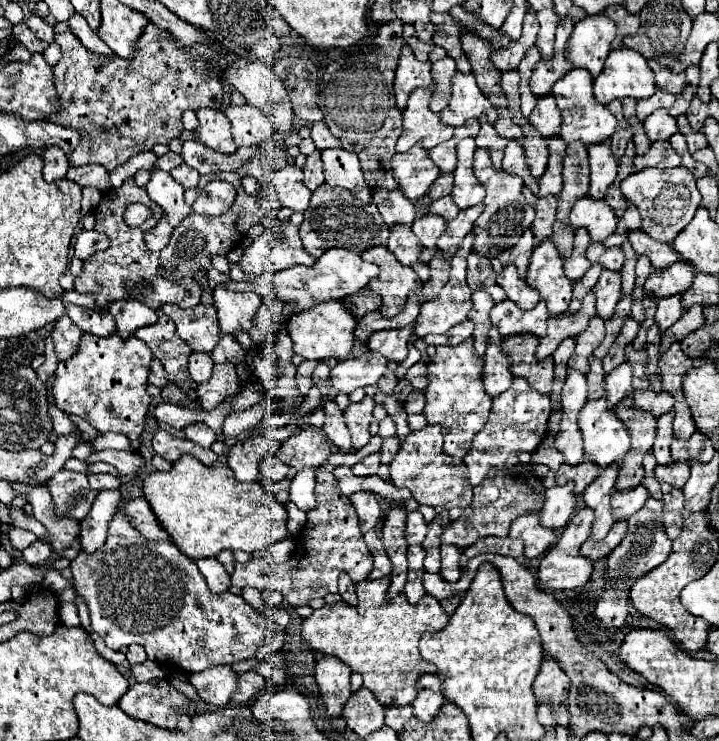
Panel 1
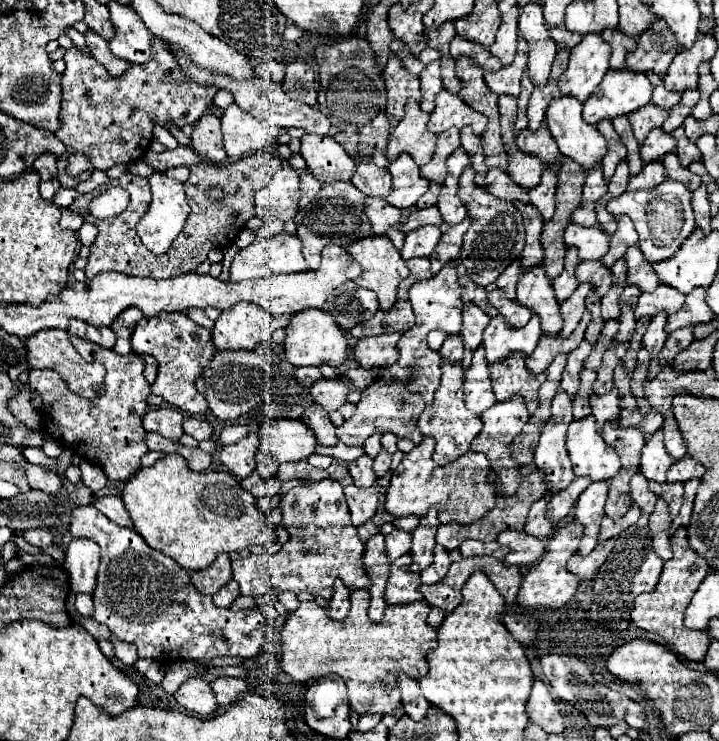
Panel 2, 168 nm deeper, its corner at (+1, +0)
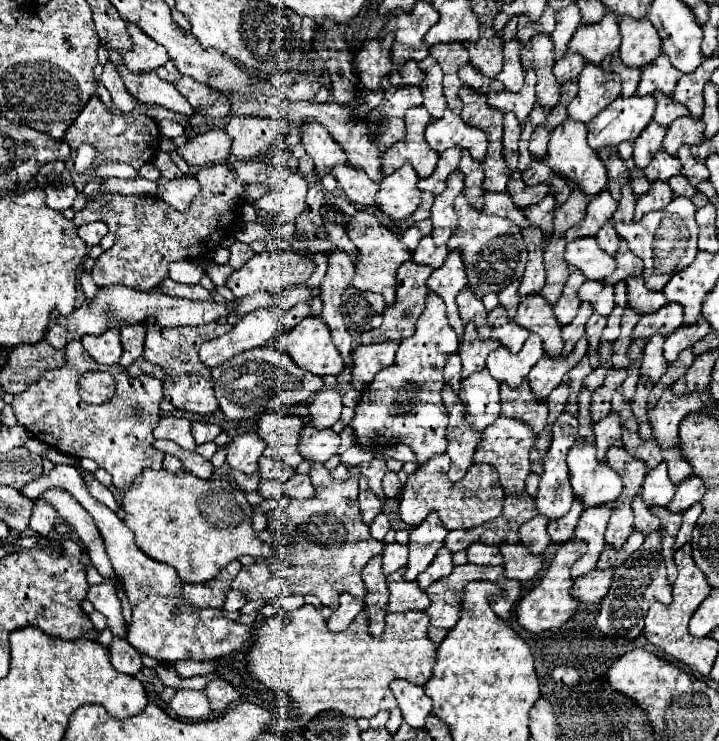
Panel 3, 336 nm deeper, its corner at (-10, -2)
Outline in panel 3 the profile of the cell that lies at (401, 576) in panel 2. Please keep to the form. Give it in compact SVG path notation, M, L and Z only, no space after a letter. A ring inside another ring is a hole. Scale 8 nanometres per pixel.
M399 568L397 572L387 576L387 588L389 588L387 612L425 610L431 604L431 600L417 586L417 582L405 582L403 574L405 574L405 568Z

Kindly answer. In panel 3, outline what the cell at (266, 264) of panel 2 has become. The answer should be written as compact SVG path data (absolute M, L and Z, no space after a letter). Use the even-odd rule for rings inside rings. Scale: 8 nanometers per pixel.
M263 252L263 254L255 254L243 268L235 270L227 280L227 288L237 298L247 298L255 292L269 292L279 298L279 294L283 294L287 286L303 286L313 272L315 272L315 262L309 260L307 256L295 252L273 252L273 254Z

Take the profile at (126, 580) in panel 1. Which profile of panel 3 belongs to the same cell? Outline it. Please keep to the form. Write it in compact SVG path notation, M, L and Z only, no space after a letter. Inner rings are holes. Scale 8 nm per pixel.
M57 464L57 466L53 466L53 470L43 472L39 478L35 478L31 484L27 484L21 492L27 498L37 498L37 496L41 496L43 490L49 490L49 488L63 488L93 516L93 520L105 540L105 548L113 562L113 568L121 576L121 584L125 588L125 594L133 608L133 620L131 620L129 634L127 634L127 642L133 648L137 648L139 652L147 654L159 662L175 664L179 660L215 660L219 656L231 654L235 650L245 650L249 646L253 626L243 626L243 624L237 624L237 622L225 618L221 614L223 612L221 608L201 610L201 608L193 608L189 602L185 602L181 596L183 582L179 580L177 572L167 564L151 560L137 548L137 544L133 540L133 532L123 524L123 520L111 508L107 508L99 500L91 498L91 494L85 488L85 482L81 480L75 466Z

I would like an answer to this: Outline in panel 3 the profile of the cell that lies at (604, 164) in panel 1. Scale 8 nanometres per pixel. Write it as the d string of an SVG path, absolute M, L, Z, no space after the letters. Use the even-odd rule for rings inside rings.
M603 190L603 194L597 194L595 198L591 198L583 222L577 224L575 228L567 230L565 240L571 242L575 238L597 236L597 232L601 230L601 226L605 226L613 218L615 208L617 208L617 202L611 198L611 194L607 190Z

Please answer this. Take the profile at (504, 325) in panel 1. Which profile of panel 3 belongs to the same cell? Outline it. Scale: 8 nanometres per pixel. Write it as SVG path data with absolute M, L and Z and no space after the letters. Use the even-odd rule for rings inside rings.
M529 334L525 346L519 354L511 354L503 346L493 350L487 358L487 370L497 382L505 382L511 388L517 388L527 372L539 362L543 356L543 344L537 334Z

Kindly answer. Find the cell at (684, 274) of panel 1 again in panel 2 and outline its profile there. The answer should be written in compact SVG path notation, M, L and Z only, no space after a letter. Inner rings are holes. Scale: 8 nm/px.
M660 284L654 292L644 292L640 298L638 298L638 308L634 312L636 318L642 318L642 316L656 316L658 312L668 312L668 314L674 314L682 308L684 304L684 294L682 292L676 292L676 288L668 288L668 284Z

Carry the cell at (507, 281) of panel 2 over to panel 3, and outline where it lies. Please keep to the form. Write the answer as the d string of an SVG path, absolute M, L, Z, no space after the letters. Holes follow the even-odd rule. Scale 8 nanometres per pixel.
M515 280L515 282L511 282L501 294L499 294L499 304L505 308L505 310L511 310L511 308L515 308L517 304L519 304L519 294L517 294L517 288L519 288L519 280Z

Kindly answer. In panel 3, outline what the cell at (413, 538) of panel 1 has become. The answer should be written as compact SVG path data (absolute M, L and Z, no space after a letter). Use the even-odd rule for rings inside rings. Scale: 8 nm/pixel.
M385 544L383 550L383 574L391 574L407 564L407 546L405 544Z

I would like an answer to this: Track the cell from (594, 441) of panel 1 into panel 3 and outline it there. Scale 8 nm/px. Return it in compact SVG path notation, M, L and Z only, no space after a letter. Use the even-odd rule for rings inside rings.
M575 444L567 454L567 466L573 494L585 508L611 504L621 494L619 474L607 462L597 462L593 444Z

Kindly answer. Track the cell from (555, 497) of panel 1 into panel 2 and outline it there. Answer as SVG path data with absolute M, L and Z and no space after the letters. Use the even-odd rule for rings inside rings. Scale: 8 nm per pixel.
M540 498L538 502L532 504L524 532L532 534L532 536L536 536L536 538L540 538L540 536L544 538L544 536L550 536L550 534L554 532L556 526L554 526L554 524L548 520L548 516L546 516L546 504L548 504L548 500L544 500L544 498Z

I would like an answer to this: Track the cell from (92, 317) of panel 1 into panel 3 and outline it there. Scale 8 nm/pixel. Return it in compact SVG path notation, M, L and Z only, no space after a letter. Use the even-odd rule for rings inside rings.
M105 330L101 336L83 336L81 344L85 352L99 364L119 364L121 358L121 340L119 330Z

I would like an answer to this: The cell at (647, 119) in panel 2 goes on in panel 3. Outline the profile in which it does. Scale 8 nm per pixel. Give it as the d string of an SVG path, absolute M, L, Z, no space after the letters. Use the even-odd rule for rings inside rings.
M651 122L649 128L635 140L635 146L633 146L633 160L635 160L635 166L645 170L647 164L651 162L653 154L659 152L661 148L661 142L665 138L665 132L667 128L657 124L657 122Z

